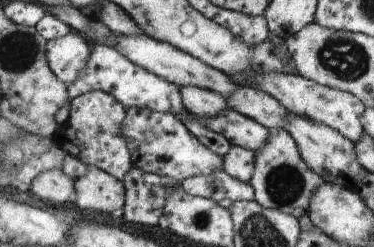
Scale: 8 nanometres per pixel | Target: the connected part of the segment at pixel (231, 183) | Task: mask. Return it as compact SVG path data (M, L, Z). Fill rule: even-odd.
M223 170L208 176L187 178L183 182L183 188L187 188L187 193L192 196L213 199L214 202L221 202L226 198L241 202L255 200L255 190L250 183L241 182Z

